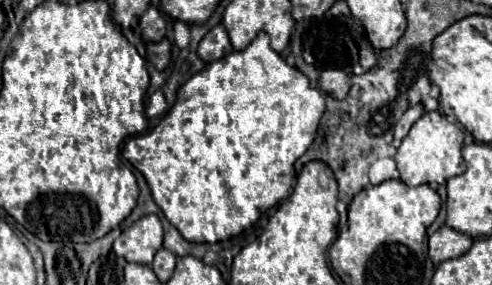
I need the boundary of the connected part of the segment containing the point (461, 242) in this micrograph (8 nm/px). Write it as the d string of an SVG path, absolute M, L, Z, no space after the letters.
M442 226L436 230L428 240L428 254L434 266L438 266L444 260L452 260L468 252L468 248L474 244L474 240L462 232L456 232L448 226Z

